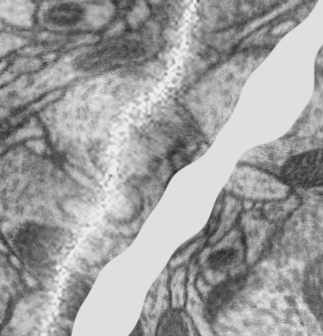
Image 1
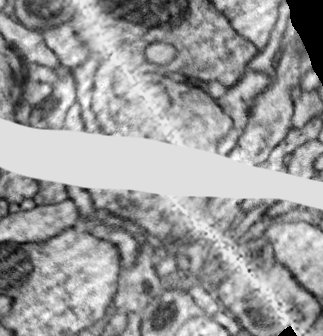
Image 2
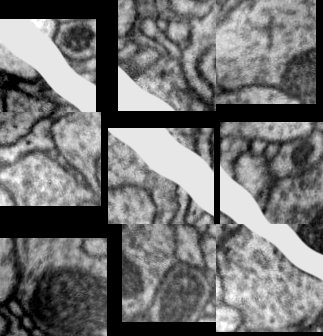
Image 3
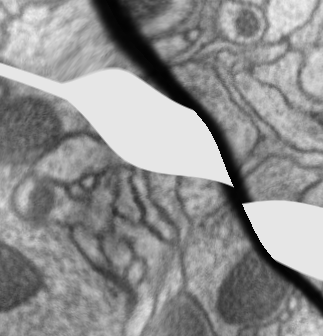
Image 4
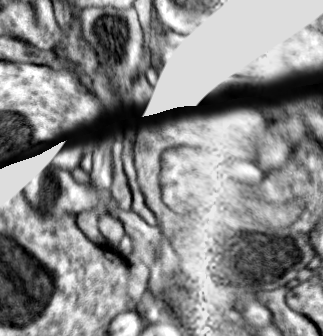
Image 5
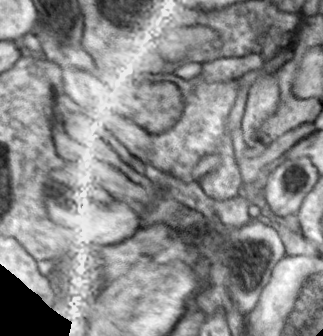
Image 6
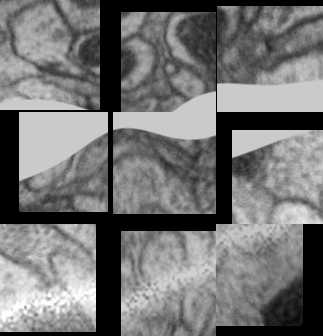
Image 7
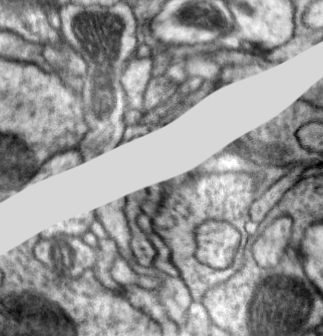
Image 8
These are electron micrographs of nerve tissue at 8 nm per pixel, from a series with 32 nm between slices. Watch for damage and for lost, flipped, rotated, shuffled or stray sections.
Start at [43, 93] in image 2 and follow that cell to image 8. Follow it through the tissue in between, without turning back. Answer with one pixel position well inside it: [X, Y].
[122, 273]

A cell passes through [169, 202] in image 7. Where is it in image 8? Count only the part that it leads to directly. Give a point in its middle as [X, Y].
[231, 199]

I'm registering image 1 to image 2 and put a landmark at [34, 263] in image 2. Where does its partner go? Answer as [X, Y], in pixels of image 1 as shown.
[290, 159]

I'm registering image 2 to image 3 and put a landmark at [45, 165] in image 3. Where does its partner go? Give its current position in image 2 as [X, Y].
[220, 75]

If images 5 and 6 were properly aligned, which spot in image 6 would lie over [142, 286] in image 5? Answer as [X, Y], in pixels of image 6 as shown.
[43, 64]

